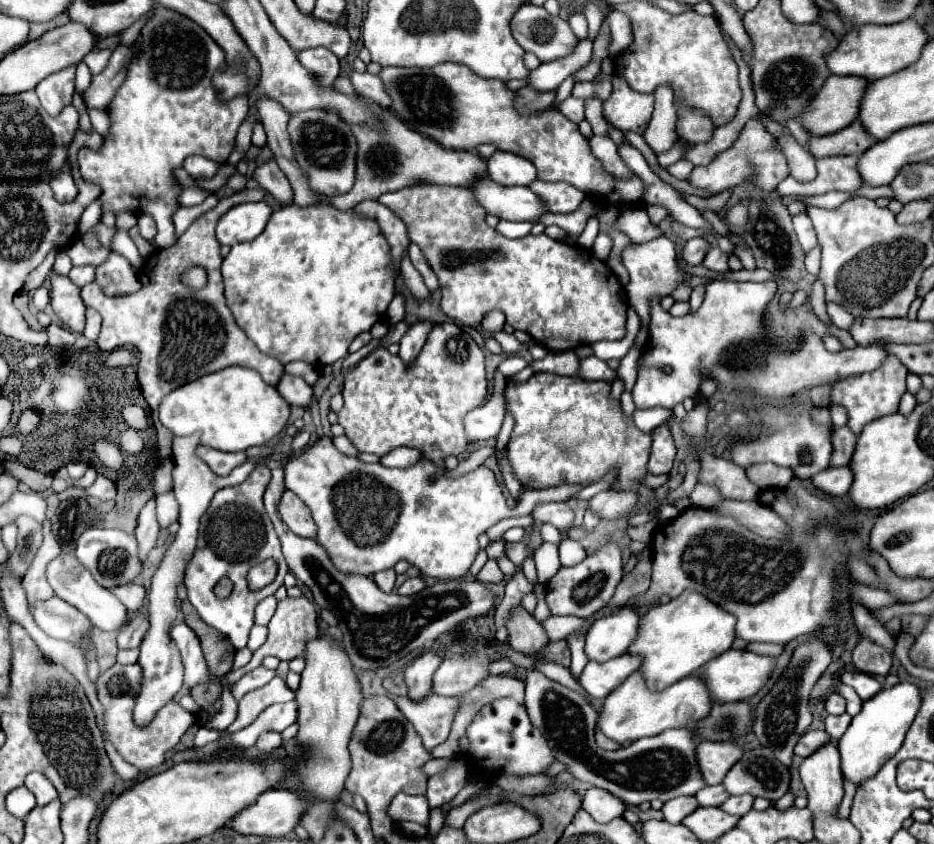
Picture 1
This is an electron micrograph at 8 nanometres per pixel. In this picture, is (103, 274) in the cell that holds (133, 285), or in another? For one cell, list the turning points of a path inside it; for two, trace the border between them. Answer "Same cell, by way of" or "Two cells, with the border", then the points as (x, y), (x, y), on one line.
Same cell, by way of (123, 267)

